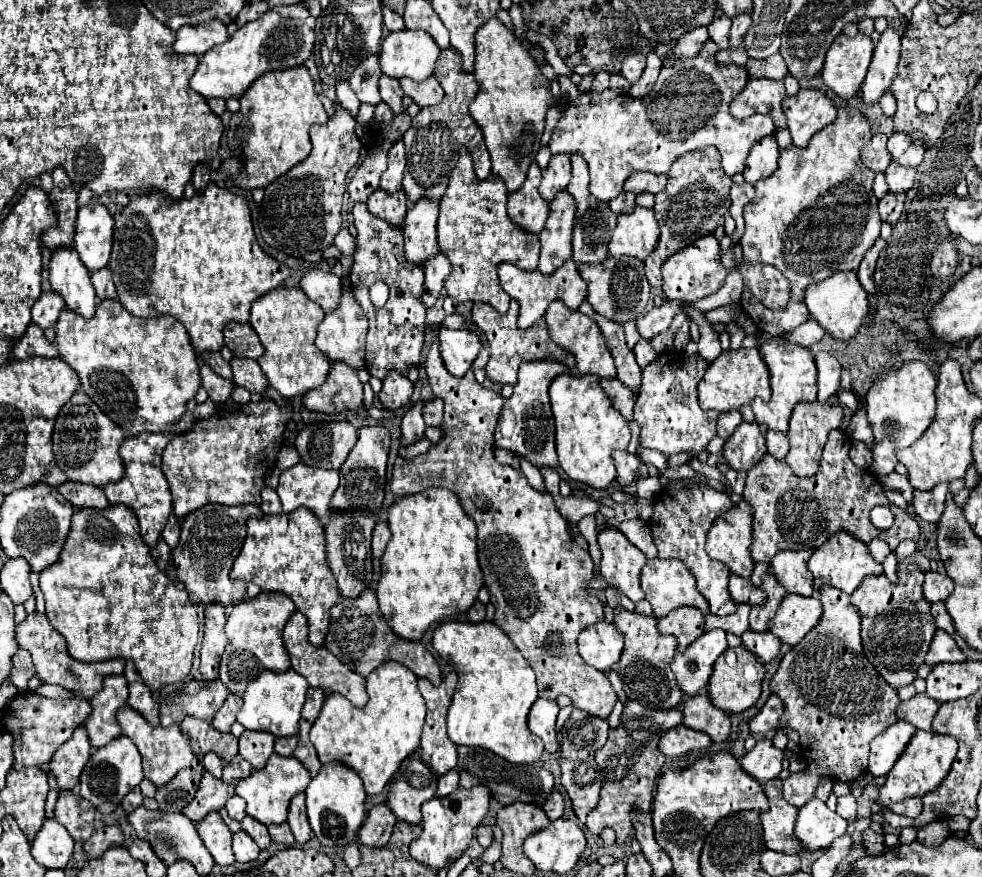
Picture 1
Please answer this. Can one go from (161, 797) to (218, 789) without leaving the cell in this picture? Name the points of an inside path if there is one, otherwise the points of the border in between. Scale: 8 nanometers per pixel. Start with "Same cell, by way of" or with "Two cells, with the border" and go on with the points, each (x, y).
Two cells, with the border (183, 813), (186, 806), (194, 799), (205, 770)

